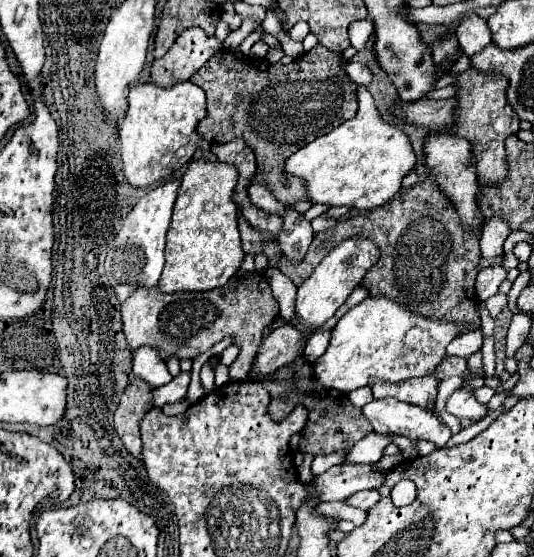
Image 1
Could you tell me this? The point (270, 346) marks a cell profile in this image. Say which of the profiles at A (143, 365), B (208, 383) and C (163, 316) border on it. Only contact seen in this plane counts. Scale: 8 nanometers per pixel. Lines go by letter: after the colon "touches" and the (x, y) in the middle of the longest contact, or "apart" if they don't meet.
A: apart
B: apart
C: touches (255, 355)

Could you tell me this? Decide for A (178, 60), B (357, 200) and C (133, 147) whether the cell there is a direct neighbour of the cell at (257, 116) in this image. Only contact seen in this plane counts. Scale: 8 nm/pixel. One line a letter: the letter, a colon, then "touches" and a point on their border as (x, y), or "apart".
A: touches (205, 63)
B: touches (315, 139)
C: touches (205, 108)

